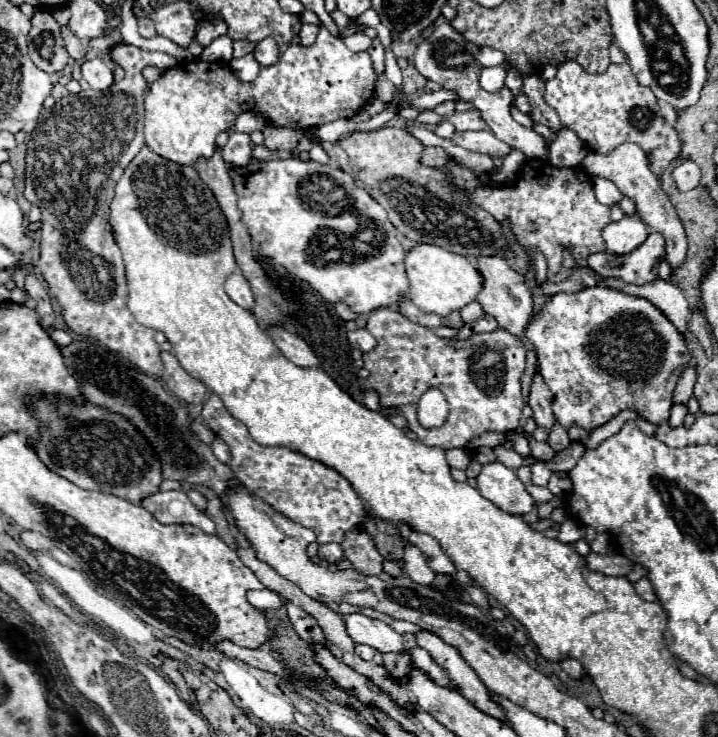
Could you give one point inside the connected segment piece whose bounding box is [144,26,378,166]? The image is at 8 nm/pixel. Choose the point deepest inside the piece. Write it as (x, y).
(188, 106)

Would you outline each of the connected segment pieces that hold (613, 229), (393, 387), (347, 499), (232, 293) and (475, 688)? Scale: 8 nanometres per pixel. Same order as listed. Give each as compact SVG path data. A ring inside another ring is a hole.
M622 218L620 222L608 224L604 228L604 242L606 250L614 254L628 254L636 250L648 238L646 224L634 218Z
M378 308L372 312L366 330L372 332L378 344L362 356L364 368L370 370L370 378L362 382L362 388L374 388L380 394L382 408L400 408L408 420L408 428L416 432L422 444L454 450L466 448L484 432L506 434L518 428L522 416L520 376L526 368L526 348L510 332L498 328L456 344L408 320L398 308ZM430 388L438 388L450 404L448 420L432 430L422 428L416 418L416 404Z
M212 394L210 400L204 404L202 420L218 438L222 438L230 446L230 468L242 482L242 486L246 486L254 496L270 504L276 512L284 514L292 522L312 528L316 532L318 544L342 542L346 532L364 526L366 516L370 514L350 482L342 478L336 470L288 448L268 448L256 444L248 434L248 428L228 414L216 394Z
M234 272L228 276L226 280L226 294L242 308L246 310L252 310L254 306L254 296L252 296L252 290L250 290L250 284L248 280L242 276L242 272Z
M420 630L416 632L416 642L420 648L424 648L432 660L448 672L454 688L472 704L476 706L478 710L482 710L484 714L490 714L498 720L504 720L504 710L492 702L488 698L488 688L484 686L484 682L476 676L476 672L466 664L466 660L460 656L460 652L442 642L438 636L434 636L432 632L426 632L426 630Z

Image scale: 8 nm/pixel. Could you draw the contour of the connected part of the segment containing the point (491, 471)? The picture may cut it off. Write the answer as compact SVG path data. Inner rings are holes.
M502 462L484 464L476 480L480 494L508 514L524 516L534 508L534 500L524 484L516 478L514 470L506 468Z

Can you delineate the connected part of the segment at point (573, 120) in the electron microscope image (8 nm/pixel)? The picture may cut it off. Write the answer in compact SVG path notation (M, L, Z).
M568 60L560 64L552 80L546 80L544 100L556 110L562 126L576 132L592 152L610 154L616 146L634 142L646 152L650 170L658 178L680 154L678 132L660 116L652 90L636 84L628 64L610 64L604 74L588 74L580 64Z

